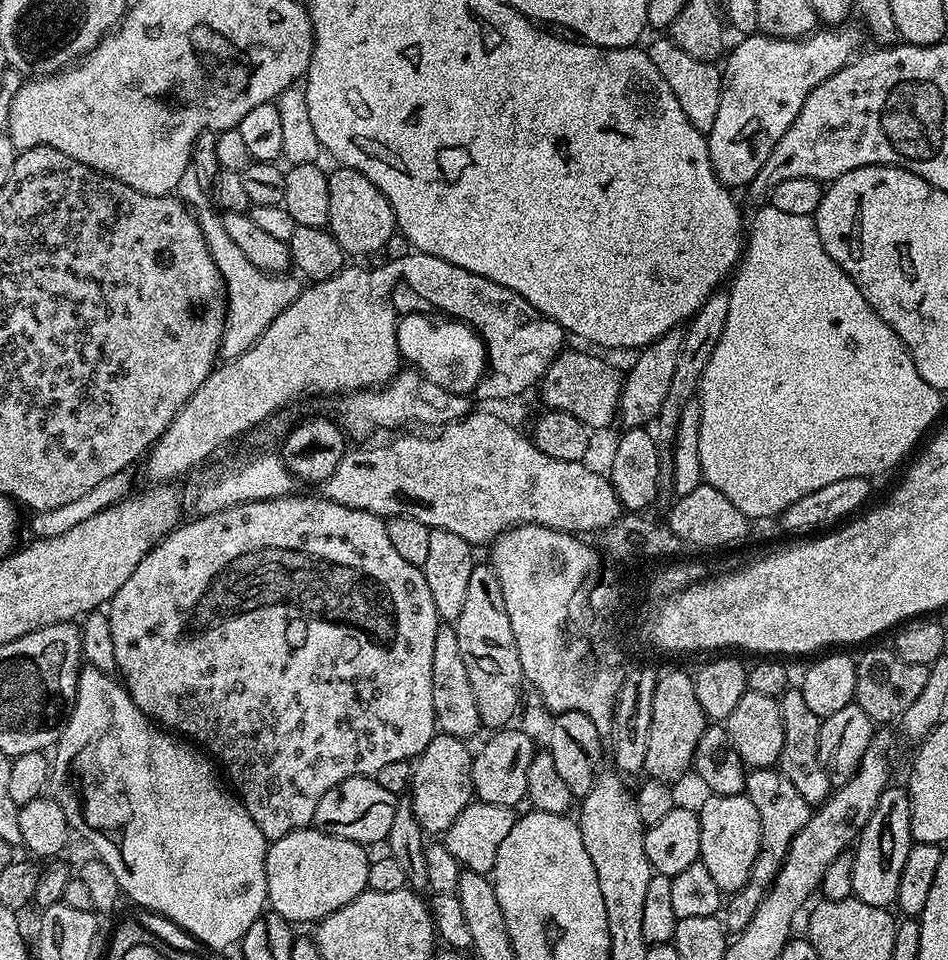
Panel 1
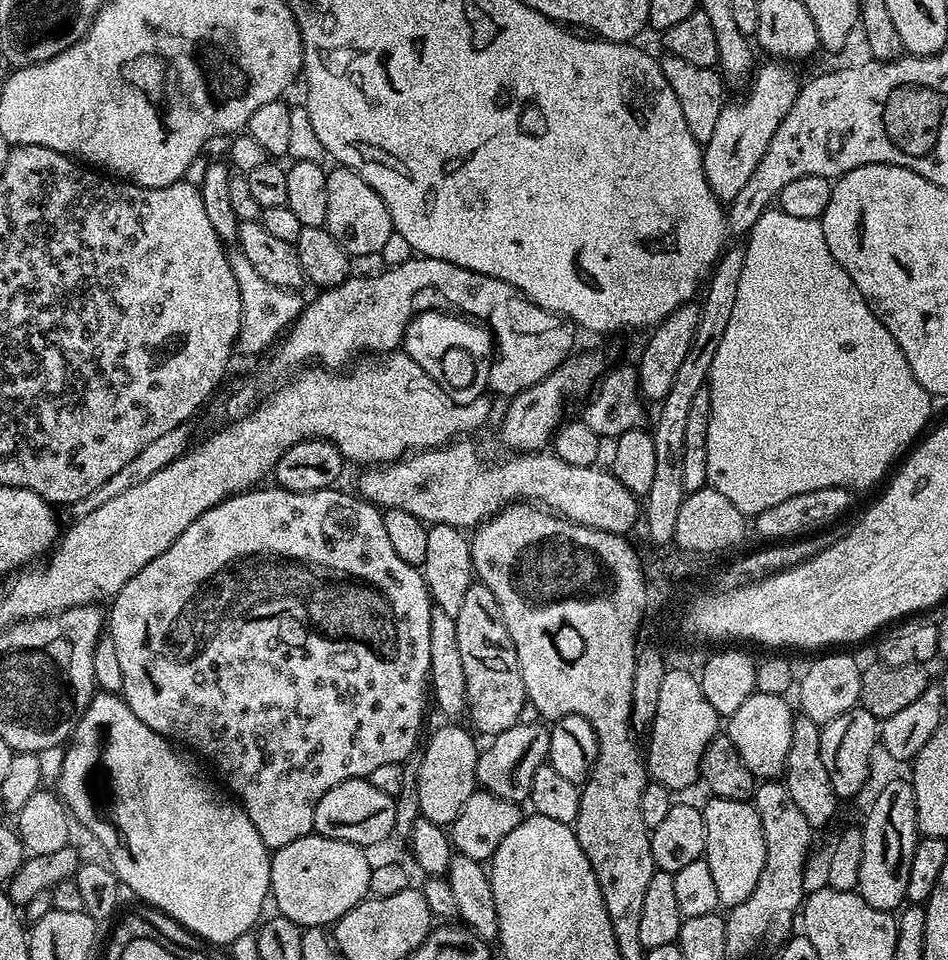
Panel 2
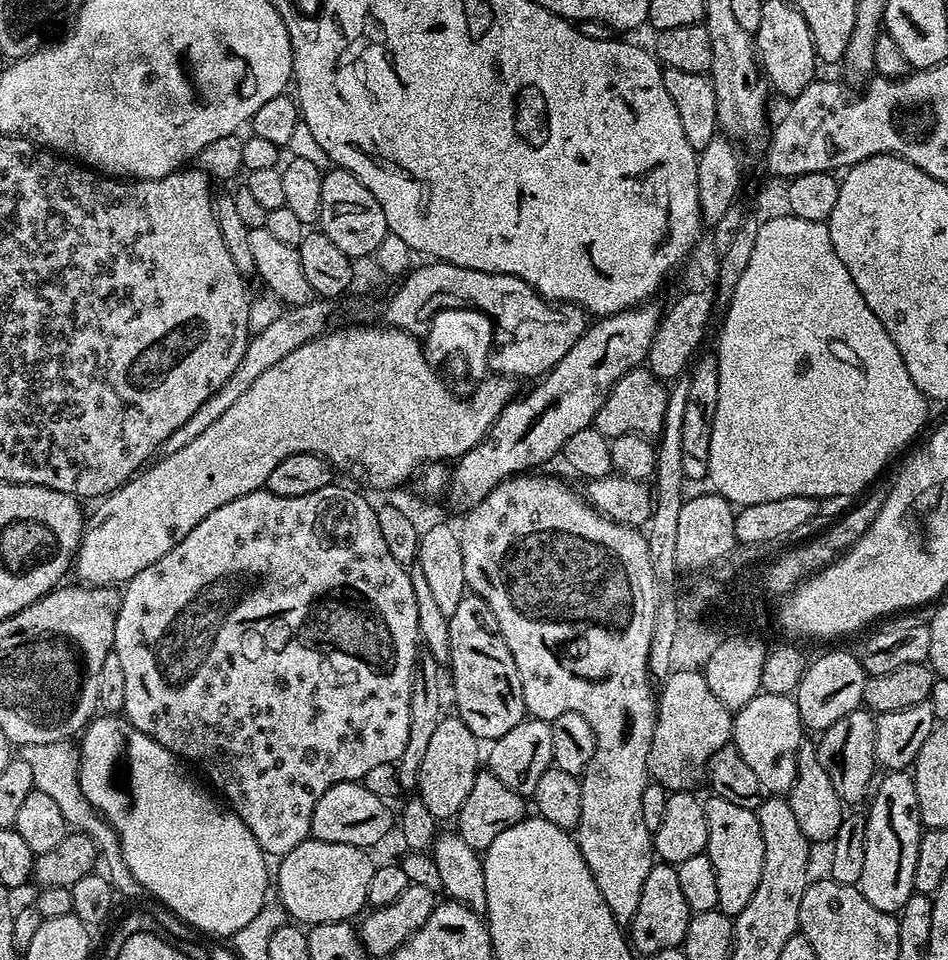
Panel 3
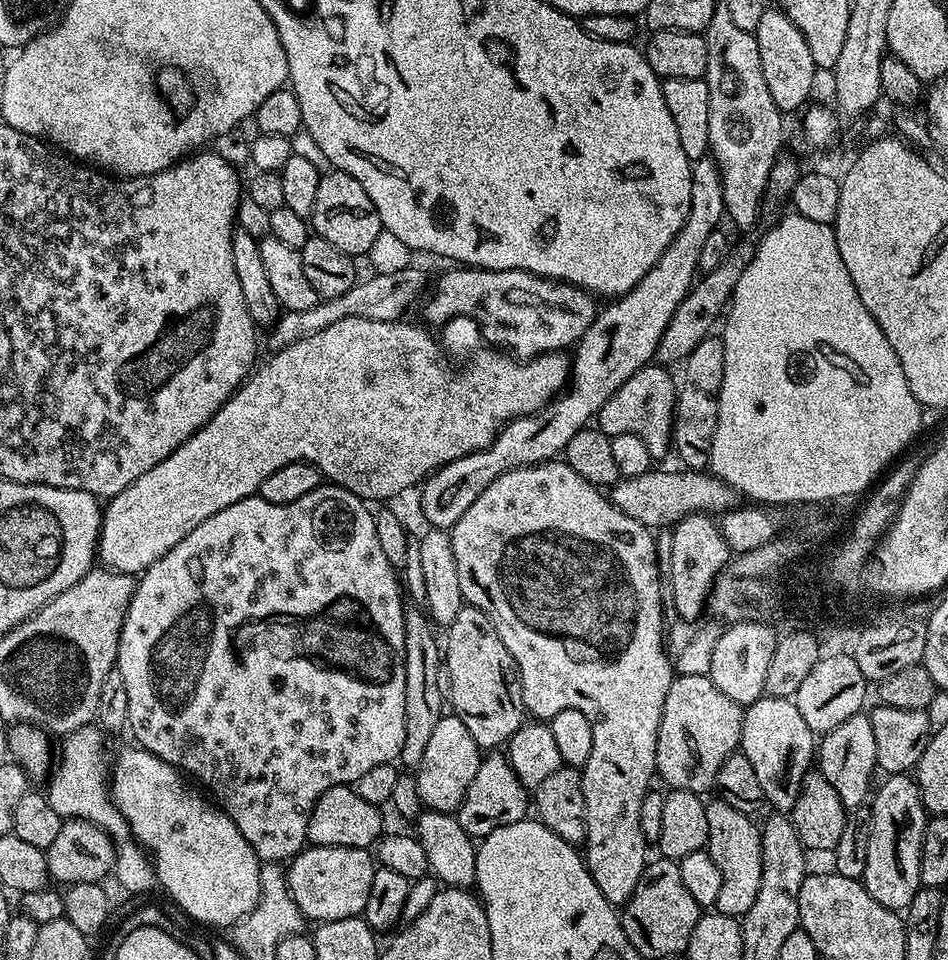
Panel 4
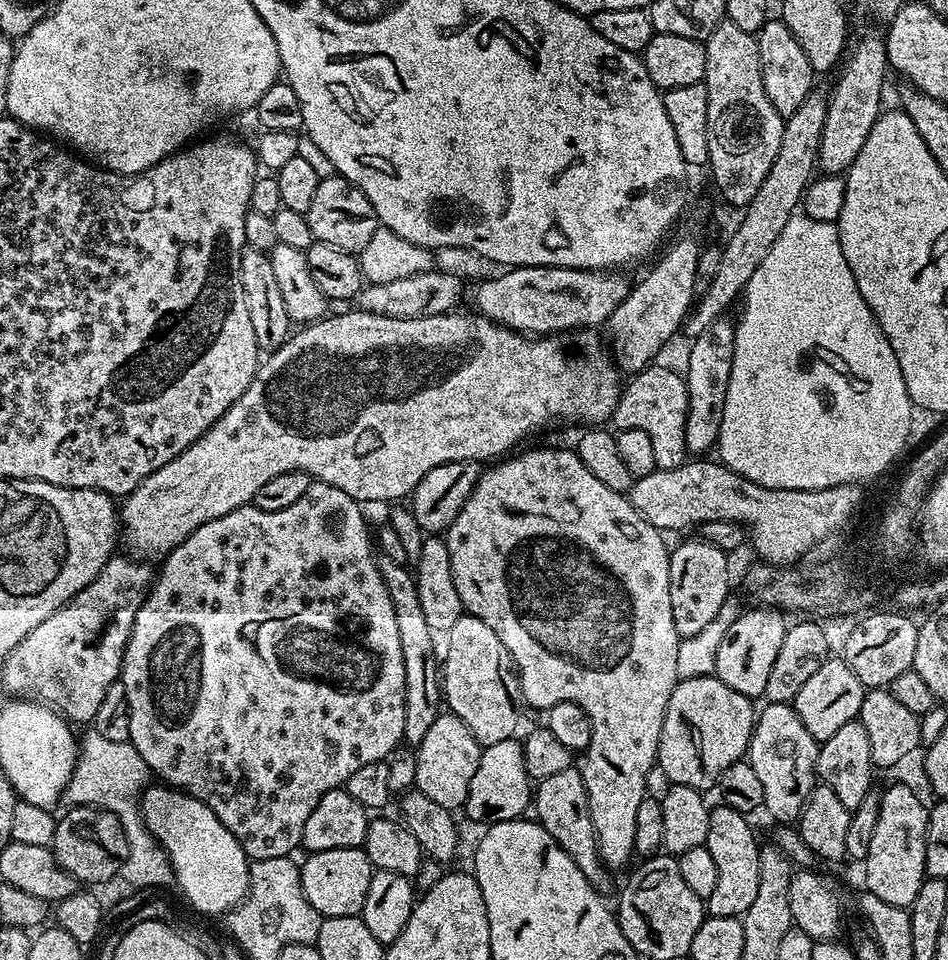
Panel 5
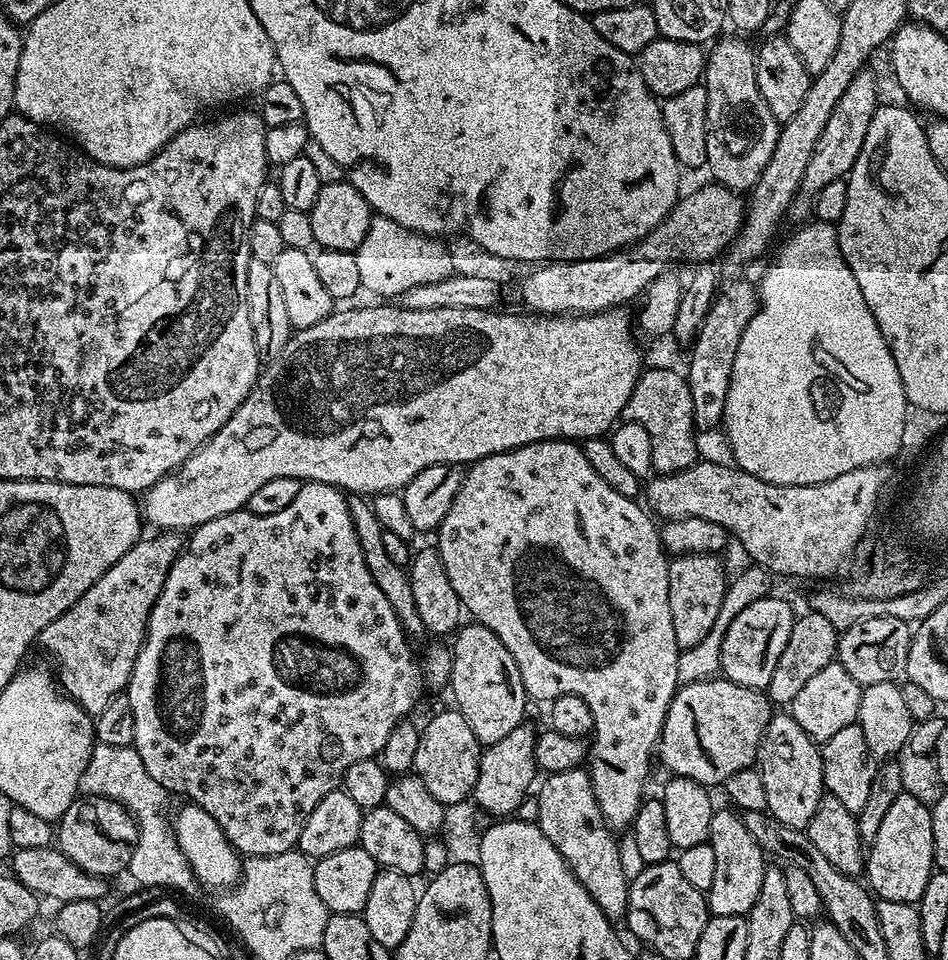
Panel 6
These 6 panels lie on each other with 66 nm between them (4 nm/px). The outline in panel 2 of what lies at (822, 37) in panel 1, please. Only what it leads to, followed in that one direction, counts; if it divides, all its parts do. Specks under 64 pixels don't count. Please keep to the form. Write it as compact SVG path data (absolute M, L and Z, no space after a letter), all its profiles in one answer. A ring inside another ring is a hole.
M768 62L755 69L750 83L747 85L748 96L741 100L725 103L722 114L718 114L718 122L714 125L714 134L710 134L707 144L703 145L704 173L710 190L721 202L733 200L738 190L746 186L750 174L754 174L754 166L762 162L762 154L766 154L766 146L770 146L770 138L774 130L786 118L794 98L800 92L801 81L791 72L784 62Z

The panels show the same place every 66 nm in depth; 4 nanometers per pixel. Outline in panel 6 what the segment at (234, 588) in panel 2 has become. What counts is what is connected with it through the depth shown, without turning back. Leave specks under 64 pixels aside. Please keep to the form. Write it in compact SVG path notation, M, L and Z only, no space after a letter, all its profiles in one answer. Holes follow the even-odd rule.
M305 480L301 483L294 502L290 502L290 506L286 506L286 510L278 510L278 514L254 514L247 510L241 510L222 514L222 518L214 518L210 522L206 522L201 528L195 529L189 535L192 537L186 540L186 547L172 563L170 574L154 602L152 612L148 616L148 635L144 638L144 644L140 647L140 653L134 662L134 670L128 679L126 695L130 702L130 710L134 714L132 744L136 749L138 758L142 758L142 763L146 765L146 774L150 774L150 778L154 782L158 782L165 793L177 792L180 796L188 796L184 798L197 804L202 810L206 810L206 814L210 814L210 818L214 818L214 822L218 822L218 826L222 826L228 841L244 858L273 856L274 854L293 851L299 845L302 826L306 822L306 818L310 818L314 806L318 806L318 802L322 802L322 798L326 798L326 794L337 791L341 787L344 771L350 766L354 766L354 762L371 760L381 755L383 747L386 746L386 740L390 738L391 731L394 730L397 721L403 721L409 715L407 712L415 706L416 699L420 696L420 668L416 665L415 658L412 657L412 648L408 645L410 643L409 637L401 626L393 607L387 602L386 595L382 594L382 590L378 588L378 584L374 582L374 578L371 577L371 572L367 568L366 558L362 546L359 545L358 534L355 533L354 522L348 509L348 499L349 497L339 488L322 482Z

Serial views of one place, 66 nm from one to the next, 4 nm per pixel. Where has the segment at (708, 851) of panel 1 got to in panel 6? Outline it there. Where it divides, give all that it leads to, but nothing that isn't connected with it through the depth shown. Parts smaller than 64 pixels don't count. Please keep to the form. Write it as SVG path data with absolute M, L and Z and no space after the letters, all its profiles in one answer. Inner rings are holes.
M731 807L713 811L707 843L714 850L714 886L706 894L708 911L713 916L747 916L758 902L758 890L762 890L762 878L766 867L766 853L743 825L741 813Z

